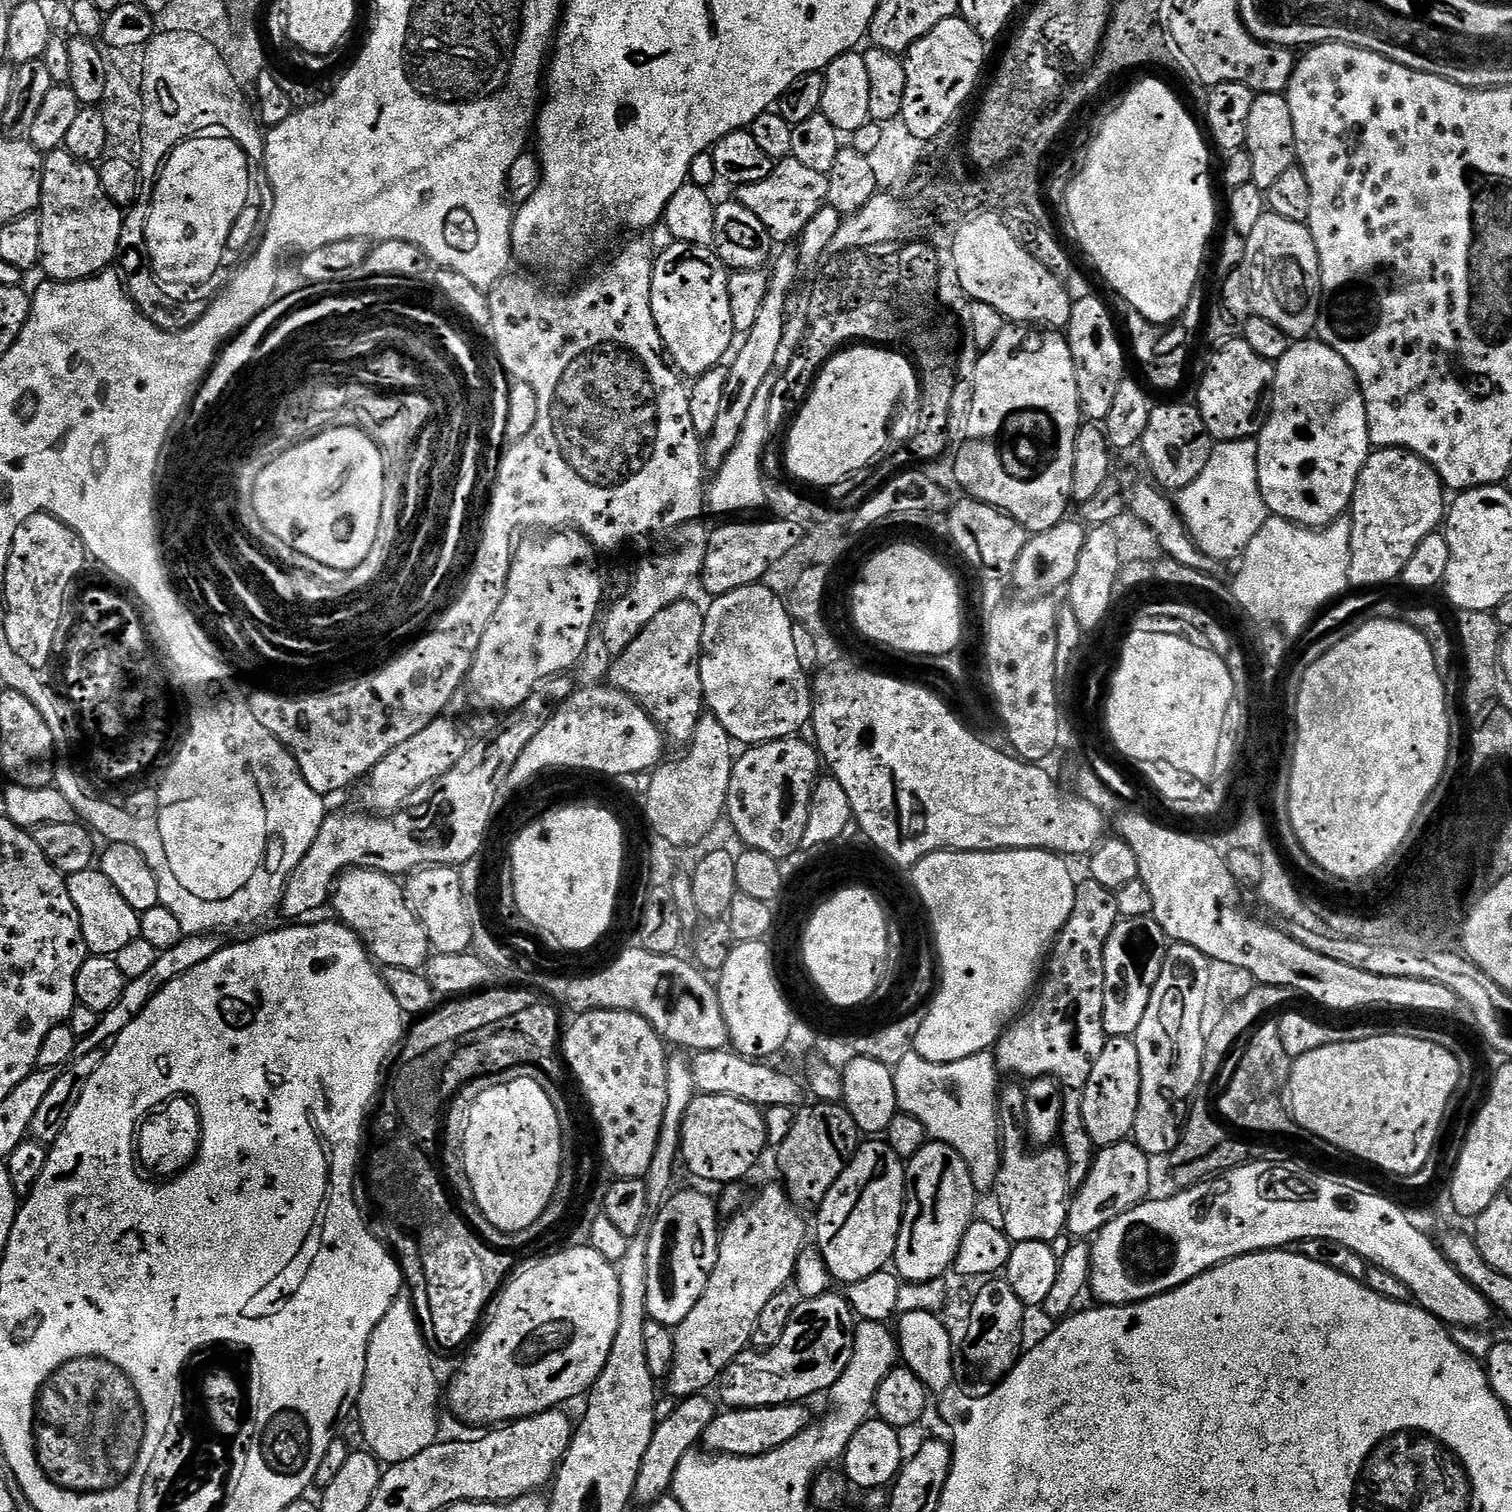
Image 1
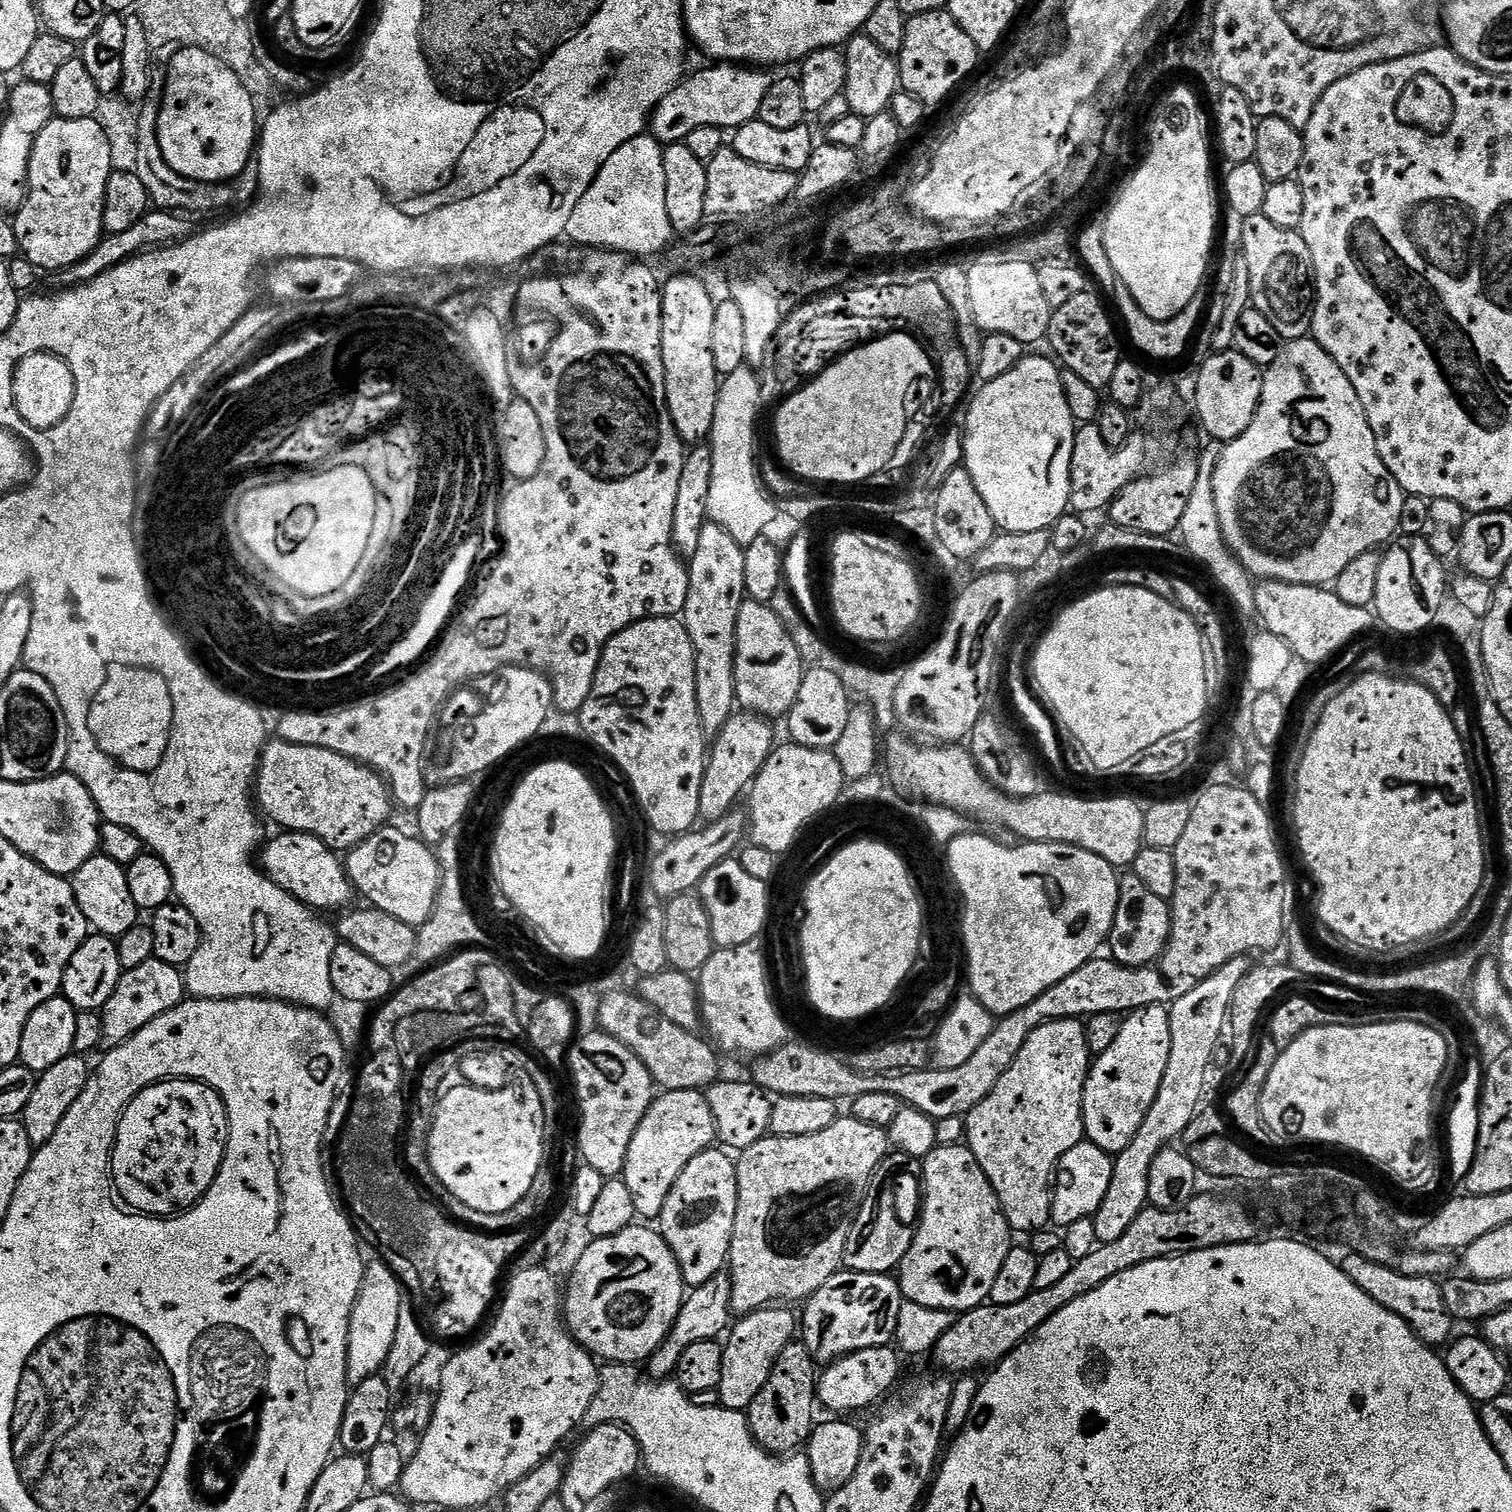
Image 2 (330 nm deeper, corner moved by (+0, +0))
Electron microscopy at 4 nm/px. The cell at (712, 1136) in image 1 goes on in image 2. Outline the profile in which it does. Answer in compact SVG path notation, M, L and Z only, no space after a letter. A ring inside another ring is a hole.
M661 1091L653 1099L638 1130L634 1130L630 1150L626 1150L626 1166L622 1178L634 1198L637 1217L644 1219L645 1216L648 1222L659 1218L674 1182L678 1182L678 1174L686 1170L686 1162L690 1162L690 1158L698 1158L698 1154L716 1143L714 1114L710 1114L710 1102L703 1091Z

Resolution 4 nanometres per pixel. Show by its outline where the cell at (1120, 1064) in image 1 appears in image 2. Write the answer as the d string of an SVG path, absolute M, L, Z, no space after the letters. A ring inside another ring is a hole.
M1163 1004L1146 1006L1137 1012L1129 1012L1120 1023L1118 1038L1101 1056L1093 1059L1084 1087L1084 1134L1091 1143L1110 1154L1121 1152L1136 1134L1146 1118L1158 1090L1162 1086L1162 1076L1166 1074L1166 1062L1170 1062L1170 1018L1169 1009Z

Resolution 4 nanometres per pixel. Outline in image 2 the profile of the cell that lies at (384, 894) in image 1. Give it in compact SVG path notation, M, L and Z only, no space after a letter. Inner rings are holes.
M284 830L276 835L280 836L274 837L272 841L269 839L262 848L262 870L275 884L282 886L282 890L290 893L295 900L300 900L308 908L321 913L328 912L331 908L344 910L353 903L352 881L348 879L345 865L337 853L325 846L317 836L305 832Z

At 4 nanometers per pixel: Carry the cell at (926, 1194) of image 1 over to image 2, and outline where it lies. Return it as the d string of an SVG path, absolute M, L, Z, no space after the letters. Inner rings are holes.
M963 1143L954 1146L938 1146L930 1155L923 1157L924 1209L920 1212L920 1225L915 1225L912 1245L902 1258L898 1269L900 1293L905 1301L935 1311L963 1314L971 1308L979 1308L991 1297L994 1281L1002 1271L1002 1262L1014 1246L1014 1233L990 1178L978 1166L978 1158Z

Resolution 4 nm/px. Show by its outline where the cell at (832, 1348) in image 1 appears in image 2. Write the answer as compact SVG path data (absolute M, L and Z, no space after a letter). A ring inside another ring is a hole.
M835 1272L803 1305L802 1342L817 1365L827 1366L867 1348L883 1348L896 1339L899 1310L905 1302L899 1279L883 1272Z

